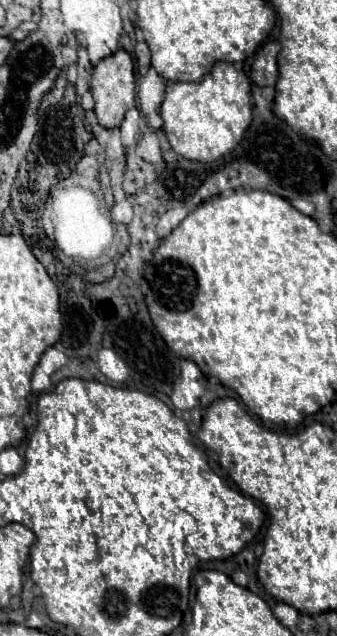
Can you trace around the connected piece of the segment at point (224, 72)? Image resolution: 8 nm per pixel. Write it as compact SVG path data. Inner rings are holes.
M216 63L200 83L168 83L164 101L160 105L160 115L164 119L164 133L172 149L190 161L212 163L234 151L242 141L244 131L252 123L252 103L250 103L250 79L244 71L234 69L230 63Z

